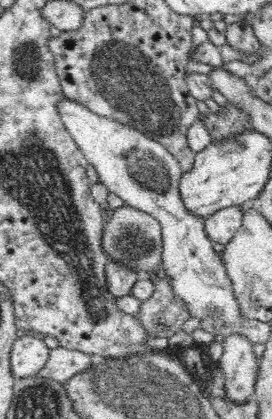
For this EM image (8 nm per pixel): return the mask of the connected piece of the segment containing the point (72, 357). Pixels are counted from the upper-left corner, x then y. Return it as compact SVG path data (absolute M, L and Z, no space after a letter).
M63 347L52 348L46 366L37 372L42 378L54 378L57 382L65 383L76 374L92 369L94 365L101 365L104 358L98 354L89 354L70 350Z

